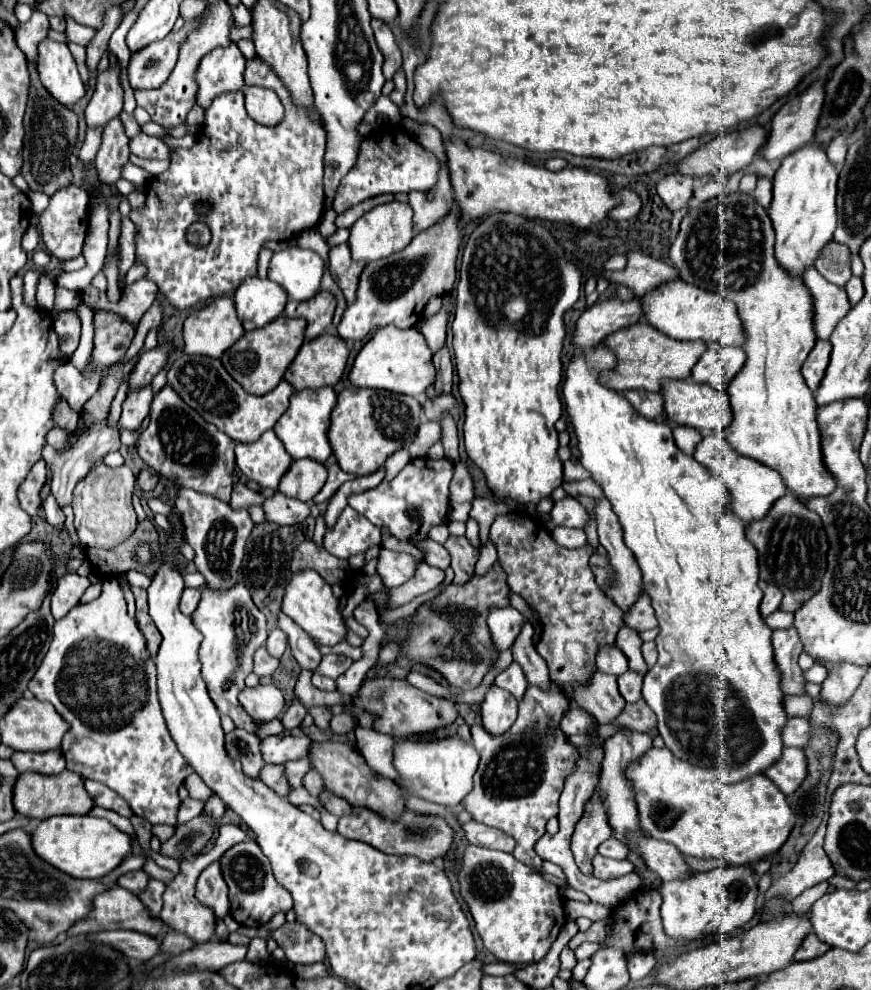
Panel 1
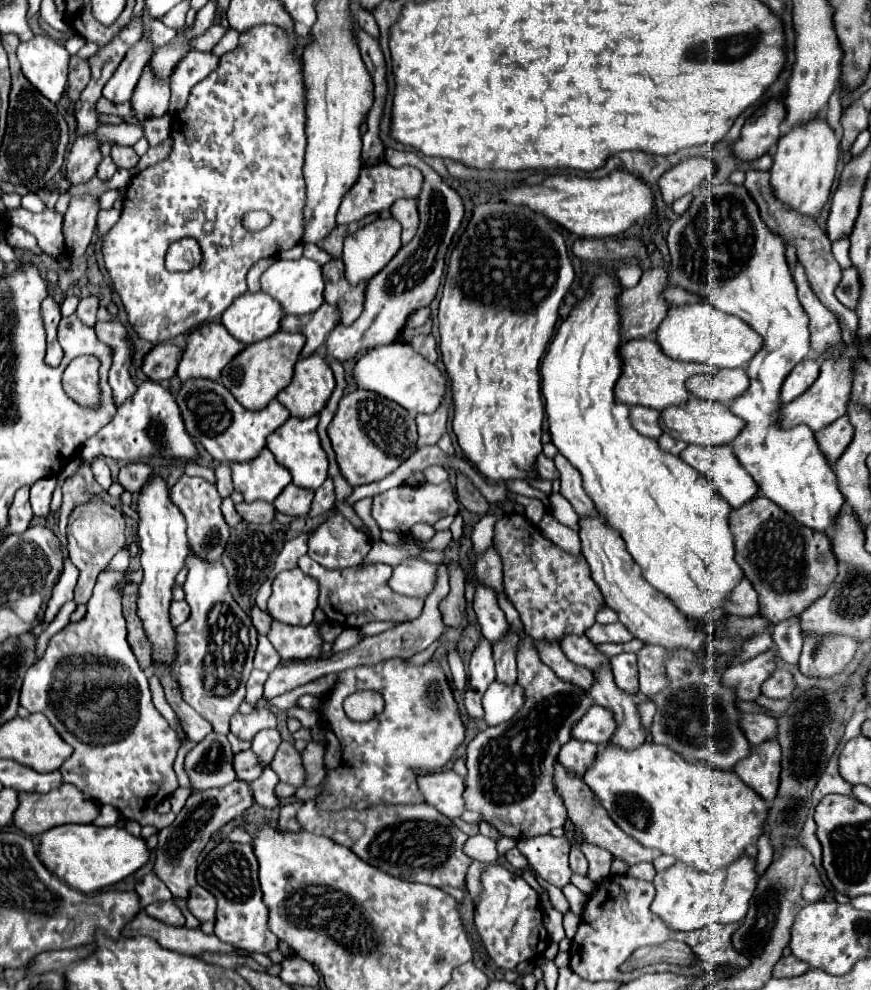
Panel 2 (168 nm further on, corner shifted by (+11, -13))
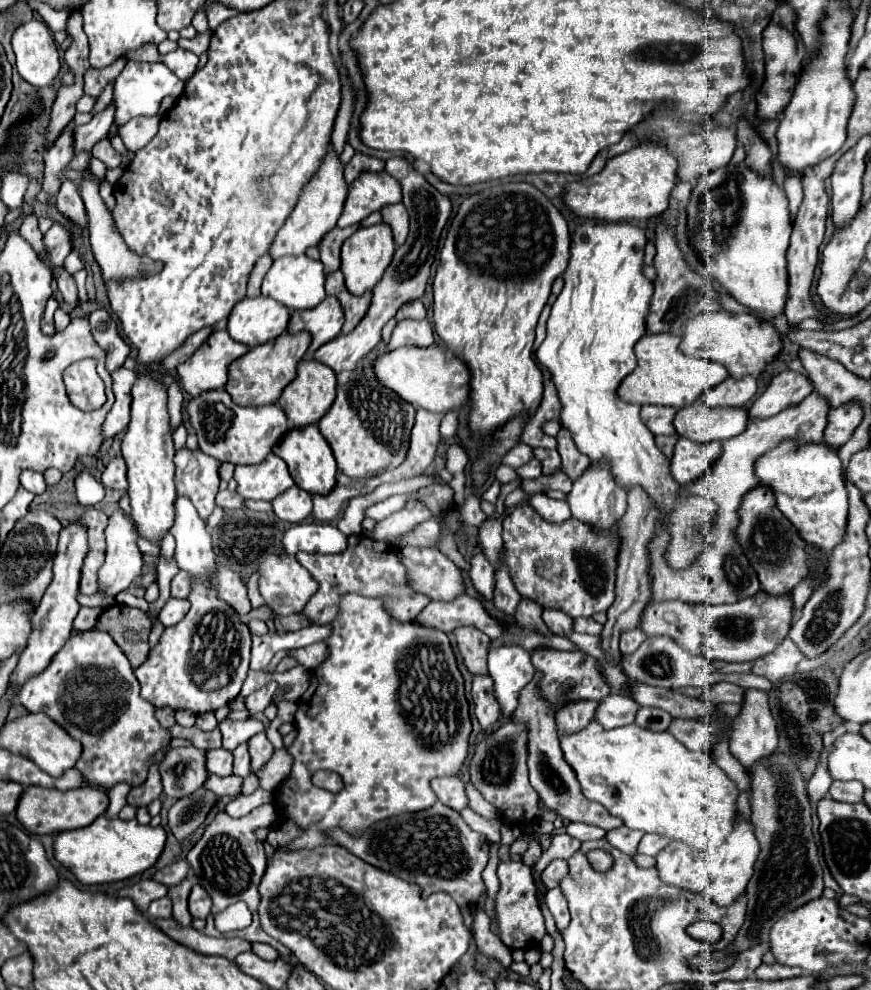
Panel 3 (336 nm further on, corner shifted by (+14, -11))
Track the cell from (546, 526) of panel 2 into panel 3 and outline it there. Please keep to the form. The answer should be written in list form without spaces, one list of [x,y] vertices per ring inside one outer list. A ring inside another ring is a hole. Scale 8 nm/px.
[[[536,494],[534,498],[530,498],[530,504],[542,518],[550,522],[564,522],[570,518],[570,506],[566,504],[566,500],[554,500],[546,494]]]

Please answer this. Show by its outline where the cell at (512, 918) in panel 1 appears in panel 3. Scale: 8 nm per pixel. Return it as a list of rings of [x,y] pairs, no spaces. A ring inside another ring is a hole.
[[[516,860],[500,862],[498,878],[500,878],[500,892],[496,894],[496,918],[500,924],[500,940],[508,948],[534,948],[538,946],[540,938],[546,934],[544,930],[544,916],[536,902],[536,886],[530,874],[530,866]]]

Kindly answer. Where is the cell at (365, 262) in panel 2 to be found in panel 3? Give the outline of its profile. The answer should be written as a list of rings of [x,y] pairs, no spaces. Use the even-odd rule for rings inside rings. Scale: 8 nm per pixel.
[[[380,222],[380,224],[374,224],[370,228],[358,228],[342,244],[342,266],[340,266],[340,270],[344,274],[348,292],[354,296],[362,296],[366,290],[372,290],[380,282],[388,264],[392,262],[394,250],[396,250],[396,244],[392,240],[392,230],[388,224]]]

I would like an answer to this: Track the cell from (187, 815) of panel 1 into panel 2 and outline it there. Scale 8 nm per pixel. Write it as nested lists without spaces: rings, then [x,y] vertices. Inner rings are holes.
[[[179,788],[177,792],[173,792],[173,796],[171,796],[171,810],[173,810],[173,814],[179,814],[183,810],[187,796],[189,796],[189,790],[185,790],[185,788]]]

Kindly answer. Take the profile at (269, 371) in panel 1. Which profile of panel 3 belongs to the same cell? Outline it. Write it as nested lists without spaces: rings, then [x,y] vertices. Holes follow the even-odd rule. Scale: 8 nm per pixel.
[[[282,334],[276,340],[270,340],[258,348],[252,348],[246,358],[238,358],[234,366],[230,366],[230,382],[226,384],[226,392],[238,406],[266,406],[276,404],[282,390],[296,378],[296,366],[302,360],[310,346],[310,334]]]

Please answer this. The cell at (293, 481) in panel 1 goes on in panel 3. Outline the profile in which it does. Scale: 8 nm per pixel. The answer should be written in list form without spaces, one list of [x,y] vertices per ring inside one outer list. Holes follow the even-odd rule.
[[[292,486],[286,494],[280,494],[278,498],[272,500],[272,510],[280,520],[298,524],[298,522],[302,522],[304,518],[310,516],[312,500],[308,504],[306,502],[306,490],[300,490],[298,486]]]

